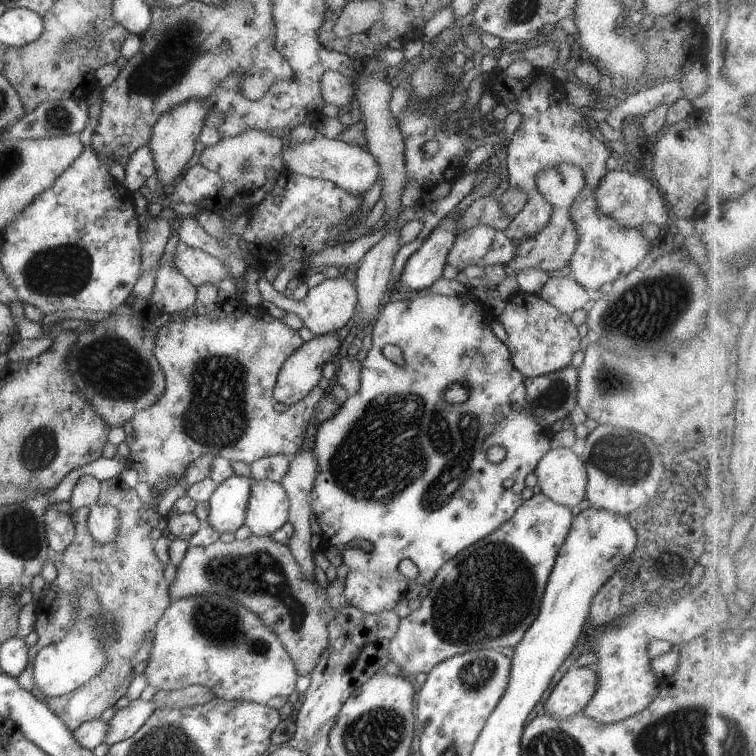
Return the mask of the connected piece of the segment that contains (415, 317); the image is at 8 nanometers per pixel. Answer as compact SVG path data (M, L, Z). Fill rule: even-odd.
M422 292L418 294L415 298L412 298L408 301L392 299L388 298L385 302L382 303L378 318L376 322L373 324L371 328L371 344L369 346L368 354L364 360L361 361L361 373L360 373L360 384L358 392L355 392L351 397L347 398L341 405L337 412L329 419L321 422L317 426L317 432L314 434L314 446L313 453L316 457L318 463L318 476L316 480L314 480L314 486L309 494L309 503L311 509L313 510L314 516L317 518L317 522L321 528L321 533L319 536L319 540L324 541L326 546L336 546L336 548L340 549L343 556L343 563L350 568L348 570L347 576L345 578L345 588L343 591L343 595L345 596L348 605L352 605L354 608L361 610L365 613L370 614L378 614L382 611L392 611L396 606L396 602L400 600L406 593L408 583L410 579L406 578L400 571L398 571L398 563L404 558L408 558L408 560L412 560L414 564L418 567L419 574L416 577L415 581L418 584L425 585L430 580L435 577L435 574L446 564L447 560L454 558L461 550L468 548L471 544L482 540L485 536L488 536L495 528L498 528L498 525L501 525L503 522L510 520L510 517L518 510L518 507L522 504L521 492L526 488L526 476L530 474L534 470L534 467L538 464L538 461L551 449L551 432L549 430L543 429L535 420L534 414L532 412L532 406L530 406L530 402L527 400L526 396L526 387L525 387L525 378L522 376L522 373L513 365L511 354L509 348L492 333L490 326L486 326L486 312L484 312L485 305L478 300L472 300L470 298L468 292L462 293L461 295L440 295L437 293L428 293ZM386 344L396 344L402 349L404 364L396 364L396 362L390 361L390 359L384 357L382 355L382 348L386 346ZM454 382L462 382L464 386L468 386L470 388L470 398L464 402L464 404L450 404L450 402L446 402L444 400L444 390L450 386L450 384L454 384ZM515 403L517 406L520 406L518 410L514 410L511 407L511 404ZM494 445L504 446L506 448L507 453L503 461L500 463L492 463L486 457L486 451L488 448Z

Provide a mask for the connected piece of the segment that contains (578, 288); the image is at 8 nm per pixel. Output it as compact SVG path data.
M551 276L538 295L560 312L570 316L575 310L584 309L590 304L586 291L572 276Z

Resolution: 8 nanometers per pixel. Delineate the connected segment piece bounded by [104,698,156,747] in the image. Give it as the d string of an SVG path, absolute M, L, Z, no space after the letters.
M140 698L117 710L107 722L109 729L107 737L104 739L106 746L111 747L133 735L155 710L152 701L143 701Z

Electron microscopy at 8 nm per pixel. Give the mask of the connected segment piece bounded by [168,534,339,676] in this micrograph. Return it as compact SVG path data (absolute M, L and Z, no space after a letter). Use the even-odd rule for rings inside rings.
M251 534L244 540L223 542L218 539L206 547L189 546L180 564L177 564L175 578L169 585L168 592L172 601L206 594L227 597L236 604L246 606L281 640L300 676L310 674L328 648L328 625L339 613L336 599L329 598L325 588L305 575L301 564L286 545L269 536Z

